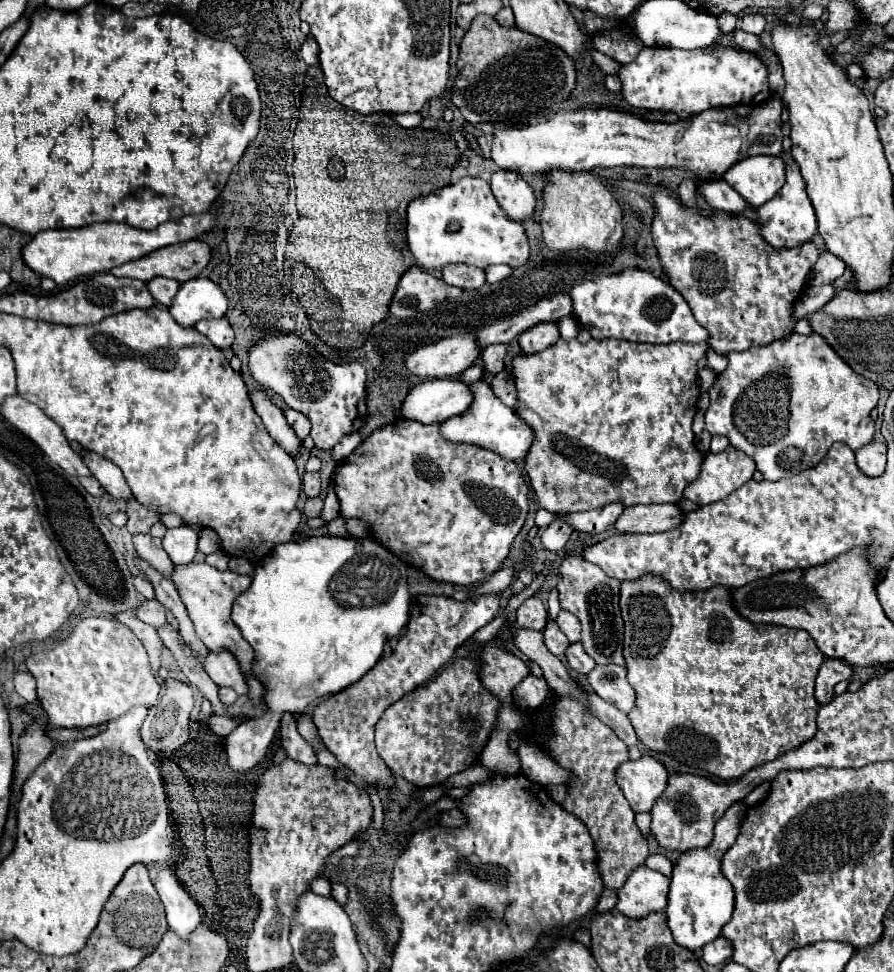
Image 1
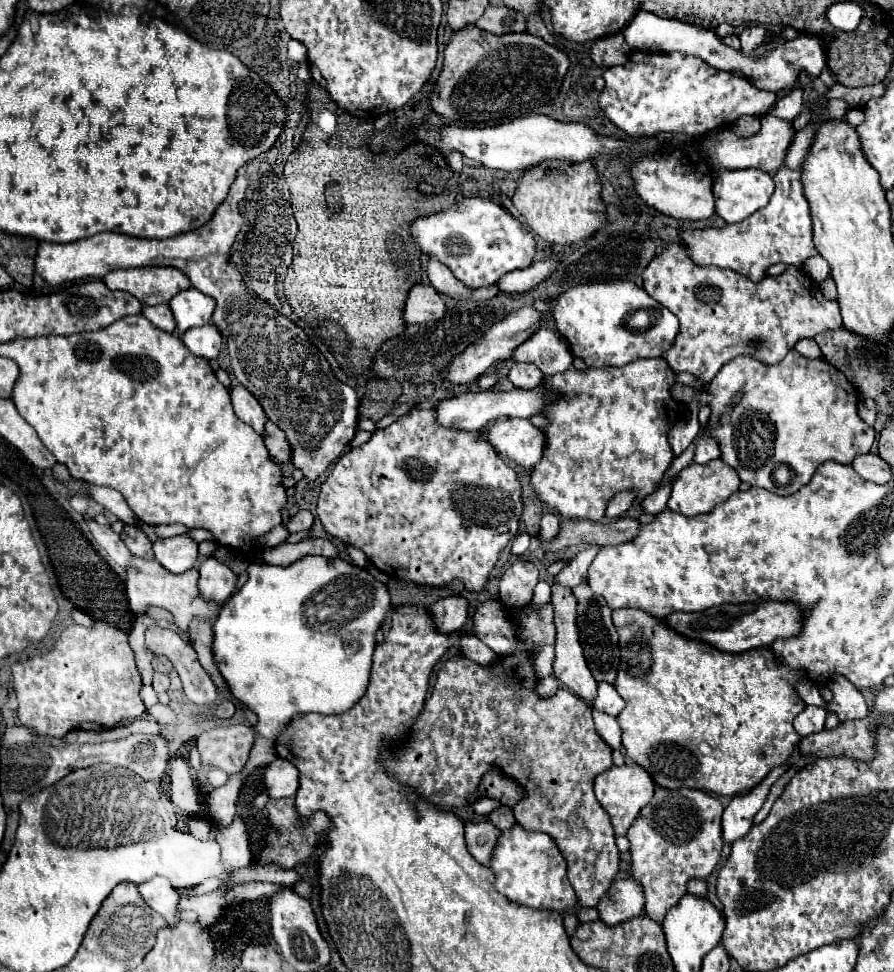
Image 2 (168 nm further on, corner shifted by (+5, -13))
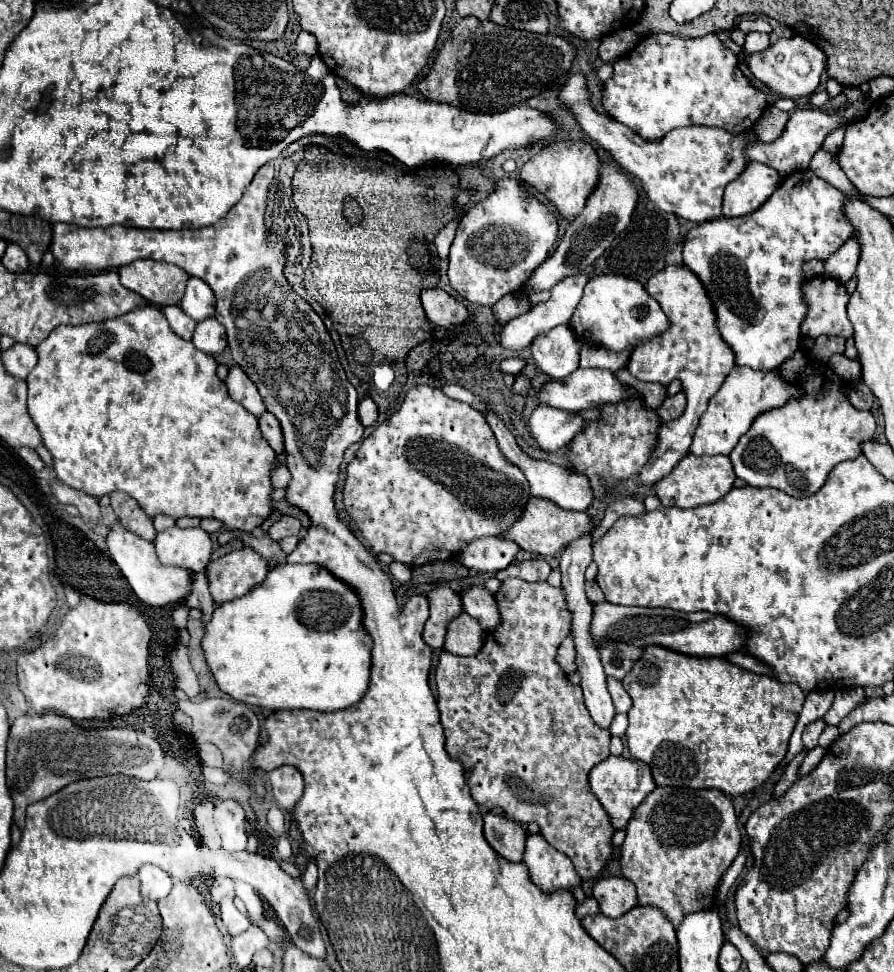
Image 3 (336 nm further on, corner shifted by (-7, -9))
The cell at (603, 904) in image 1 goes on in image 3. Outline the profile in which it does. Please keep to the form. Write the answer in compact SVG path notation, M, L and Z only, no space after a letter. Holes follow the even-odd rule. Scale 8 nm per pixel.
M586 897L584 903L580 903L580 905L576 907L576 917L578 917L578 919L584 919L586 915L594 915L594 913L598 913L598 911L600 911L600 909L598 909L596 899L594 899L594 897Z

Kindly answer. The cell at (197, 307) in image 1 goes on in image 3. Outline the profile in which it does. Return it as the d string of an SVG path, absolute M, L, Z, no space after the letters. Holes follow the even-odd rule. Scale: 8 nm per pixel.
M190 277L186 283L186 291L184 291L184 297L180 301L180 307L194 321L204 321L204 319L214 315L214 303L216 301L214 301L212 289L204 281Z

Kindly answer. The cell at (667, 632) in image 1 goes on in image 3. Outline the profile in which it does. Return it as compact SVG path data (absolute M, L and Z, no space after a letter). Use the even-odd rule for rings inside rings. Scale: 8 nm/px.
M644 647L644 659L636 661L636 667L632 667L632 671L622 679L624 689L628 691L628 695L632 697L632 707L628 711L628 729L626 729L626 747L632 755L632 759L644 761L650 769L652 769L652 777L656 785L662 787L688 787L688 789L718 789L724 795L744 795L750 793L754 789L758 789L778 767L778 763L784 759L786 751L788 751L788 741L790 735L796 727L798 715L802 711L804 705L804 691L800 691L800 687L796 687L794 683L778 683L776 679L768 677L768 675L754 675L748 671L738 669L736 665L728 663L722 657L712 657L712 659L688 659L688 655L676 655L674 651L664 651L664 647Z

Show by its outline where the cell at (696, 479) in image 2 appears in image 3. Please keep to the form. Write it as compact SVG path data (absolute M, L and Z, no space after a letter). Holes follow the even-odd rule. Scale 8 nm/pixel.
M686 455L672 469L672 473L668 473L664 479L660 479L654 485L654 493L664 507L680 507L680 509L700 507L700 505L708 505L708 503L714 503L720 497L724 497L732 489L734 479L736 479L736 475L732 471L732 463L724 455L716 455L716 457Z

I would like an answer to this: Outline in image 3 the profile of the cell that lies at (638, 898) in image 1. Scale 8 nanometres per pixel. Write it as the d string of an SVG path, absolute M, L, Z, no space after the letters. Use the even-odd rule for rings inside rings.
M614 875L596 879L592 887L592 897L598 901L600 911L606 917L620 917L630 911L632 905L638 905L632 881Z

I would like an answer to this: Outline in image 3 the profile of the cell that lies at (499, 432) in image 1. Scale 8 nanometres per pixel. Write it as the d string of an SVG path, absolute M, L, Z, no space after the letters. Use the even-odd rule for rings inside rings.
M536 405L530 415L528 431L544 451L566 447L578 433L586 429L586 421L578 413L560 411L550 405Z

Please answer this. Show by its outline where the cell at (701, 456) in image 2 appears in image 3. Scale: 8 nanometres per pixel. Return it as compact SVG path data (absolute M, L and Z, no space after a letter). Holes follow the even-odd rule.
M738 367L726 375L720 389L710 397L706 411L702 413L692 437L688 453L692 455L730 455L738 439L750 429L752 421L766 411L784 407L790 399L800 399L802 390L794 383L782 381L778 371L752 371L750 367Z

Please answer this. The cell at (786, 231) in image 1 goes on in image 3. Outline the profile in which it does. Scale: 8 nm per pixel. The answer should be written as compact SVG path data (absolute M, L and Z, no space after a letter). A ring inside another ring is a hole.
M796 171L780 183L768 203L750 215L750 219L756 223L752 231L742 233L738 229L746 217L718 217L688 231L682 249L682 263L702 281L716 315L716 327L722 339L730 345L736 365L772 371L800 349L800 325L808 313L808 305L802 293L802 285L806 281L802 265L812 259L828 259L828 255L832 255L840 245L844 245L844 241L850 239L854 227L844 215L844 203L846 197L842 191L834 189L812 171Z

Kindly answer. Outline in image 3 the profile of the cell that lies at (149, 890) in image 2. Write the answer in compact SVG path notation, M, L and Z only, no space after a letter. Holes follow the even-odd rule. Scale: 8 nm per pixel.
M142 865L138 869L140 895L144 899L164 899L172 889L172 879L156 865Z

